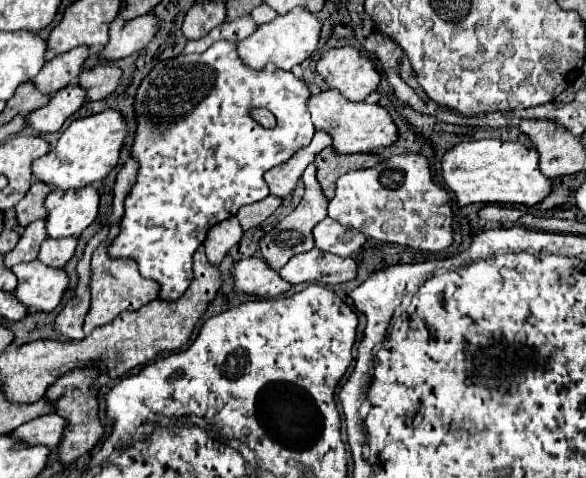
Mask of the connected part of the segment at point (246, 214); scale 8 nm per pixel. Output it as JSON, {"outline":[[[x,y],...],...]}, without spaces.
{"outline":[[[268,195],[266,199],[262,199],[262,201],[254,203],[254,205],[246,205],[246,207],[242,207],[242,209],[238,211],[236,217],[238,217],[242,229],[248,231],[250,227],[260,225],[264,219],[268,219],[268,217],[276,211],[276,207],[278,207],[280,203],[282,203],[282,199]]]}

